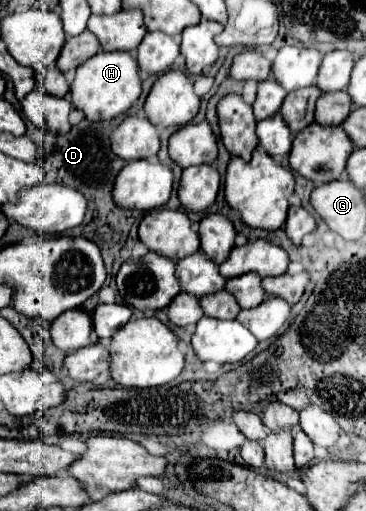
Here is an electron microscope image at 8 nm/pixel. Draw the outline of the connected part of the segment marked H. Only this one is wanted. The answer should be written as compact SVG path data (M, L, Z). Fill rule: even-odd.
M97 52L77 68L69 94L73 106L81 110L91 122L111 120L119 114L125 114L141 94L137 60L129 52Z

